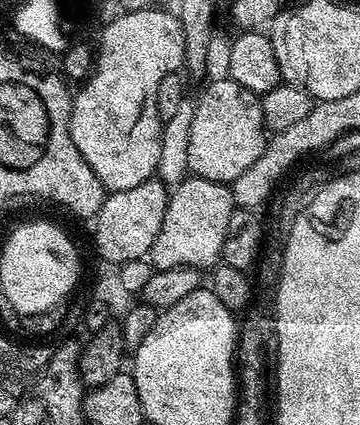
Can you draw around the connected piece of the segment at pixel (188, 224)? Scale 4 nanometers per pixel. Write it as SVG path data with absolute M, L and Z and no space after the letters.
M193 174L173 185L170 201L164 210L164 222L160 222L160 234L156 234L156 242L148 253L148 260L155 269L159 268L197 268L209 270L219 263L222 258L224 234L228 234L228 218L236 211L234 195L229 187L220 182L205 180Z

